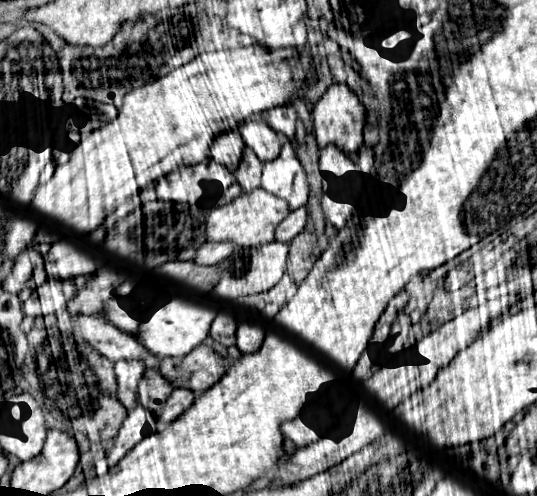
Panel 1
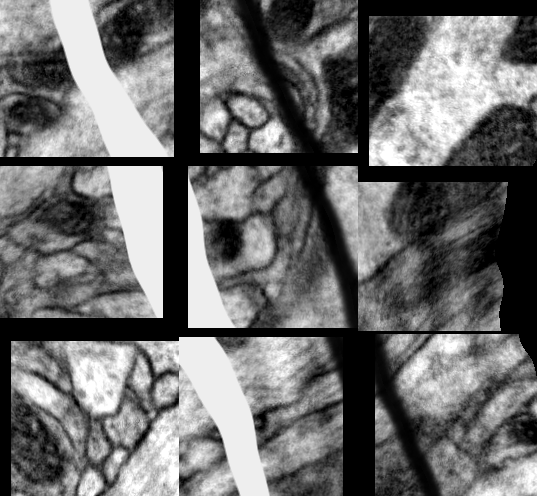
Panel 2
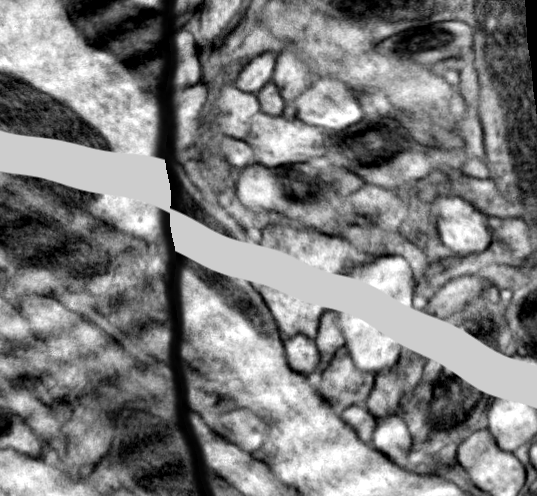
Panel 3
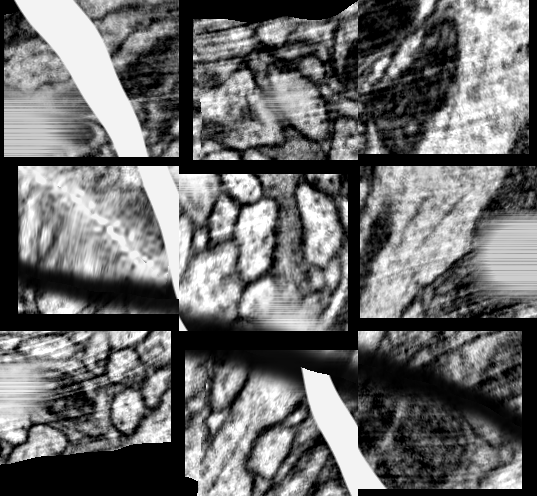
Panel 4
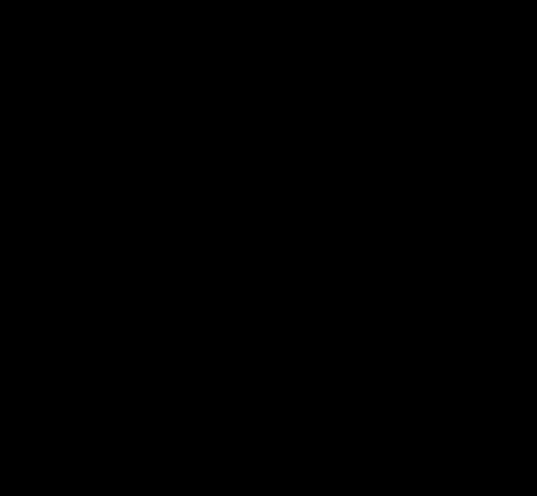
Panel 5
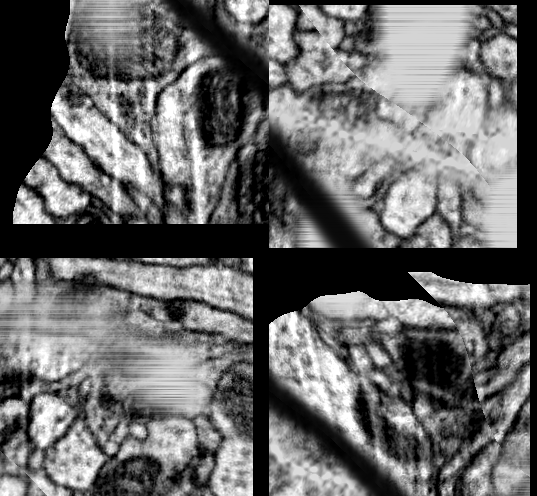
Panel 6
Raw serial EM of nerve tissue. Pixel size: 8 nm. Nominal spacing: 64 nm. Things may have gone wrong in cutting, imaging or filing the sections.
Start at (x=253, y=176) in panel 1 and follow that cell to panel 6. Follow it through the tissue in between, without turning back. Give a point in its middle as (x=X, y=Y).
(x=16, y=452)

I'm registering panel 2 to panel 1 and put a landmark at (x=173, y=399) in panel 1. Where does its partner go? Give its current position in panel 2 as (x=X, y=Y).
(x=114, y=460)

